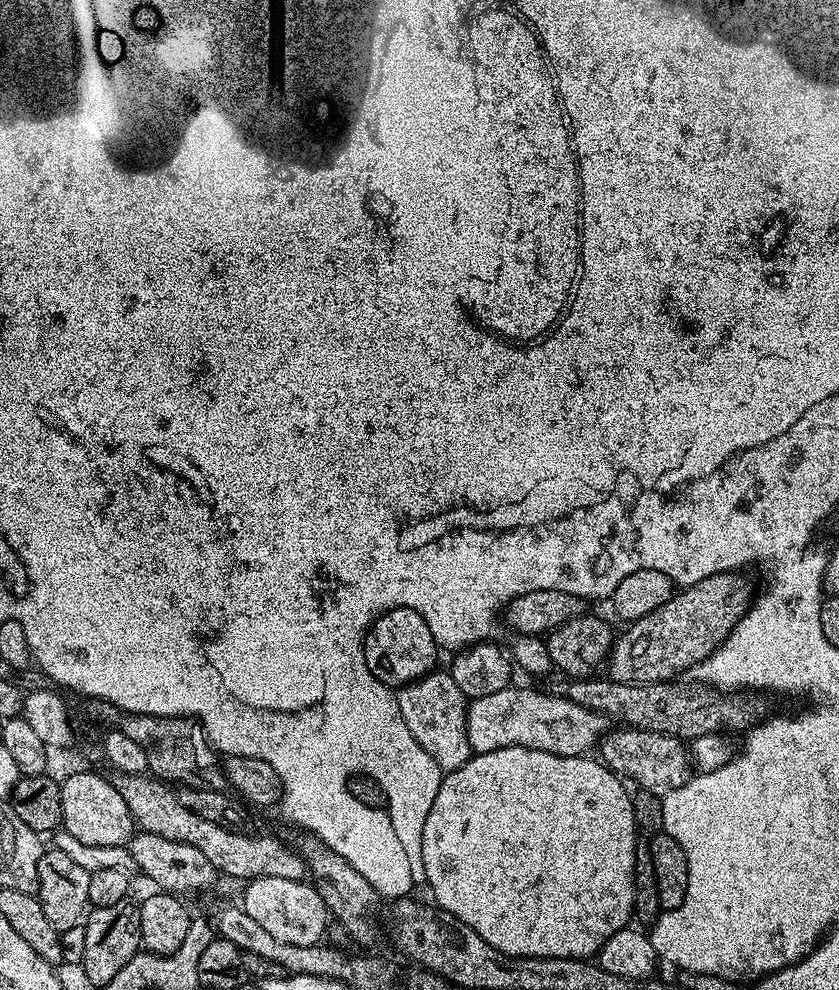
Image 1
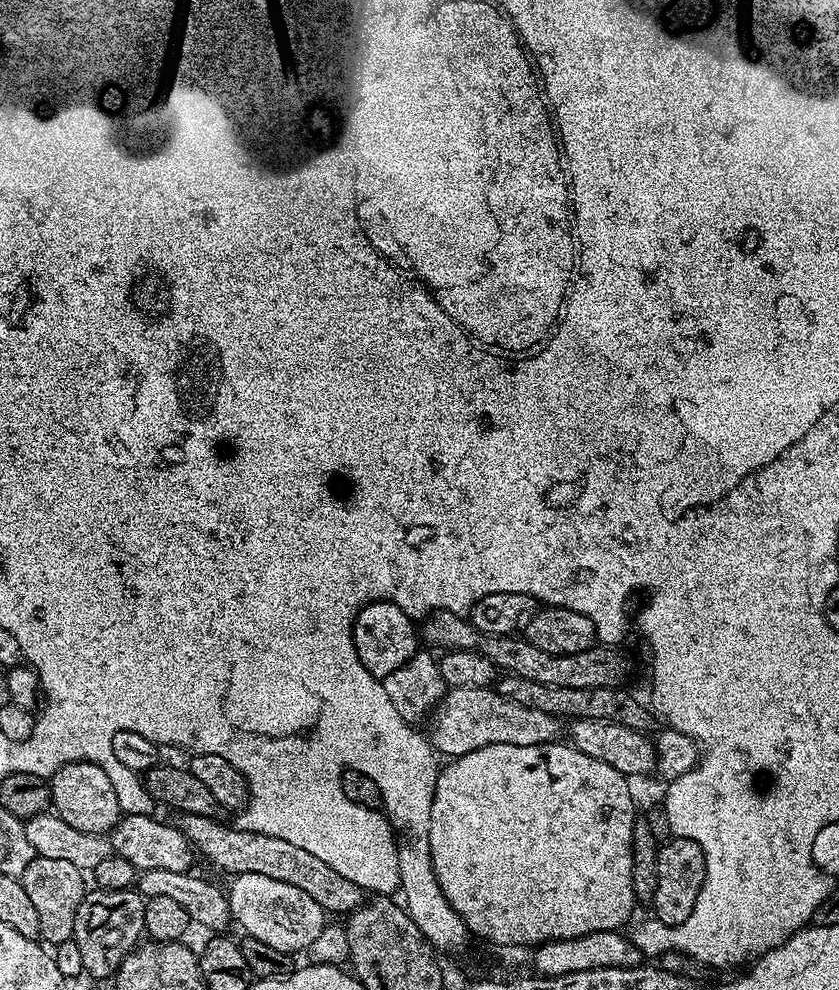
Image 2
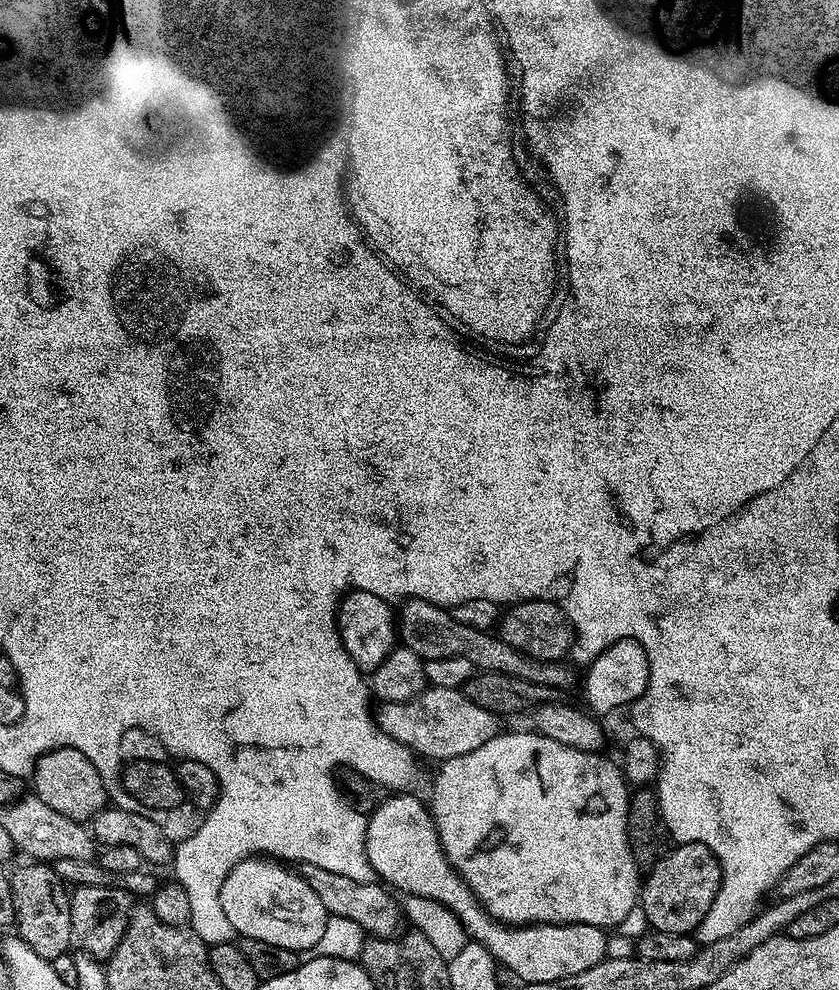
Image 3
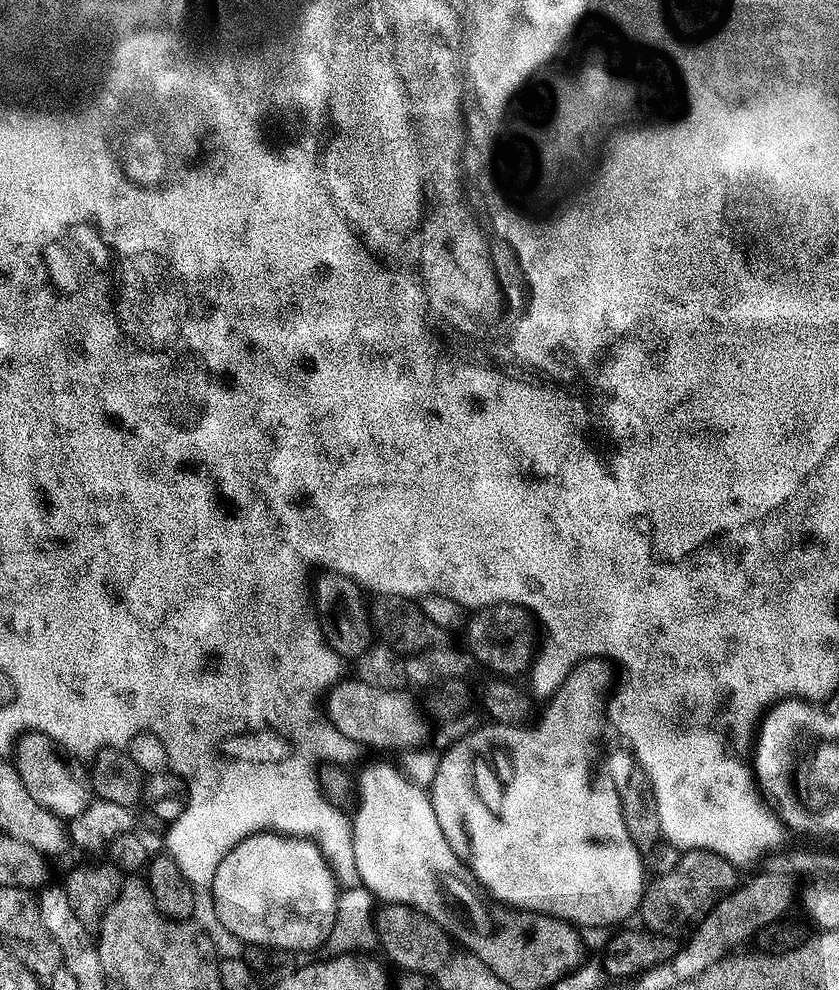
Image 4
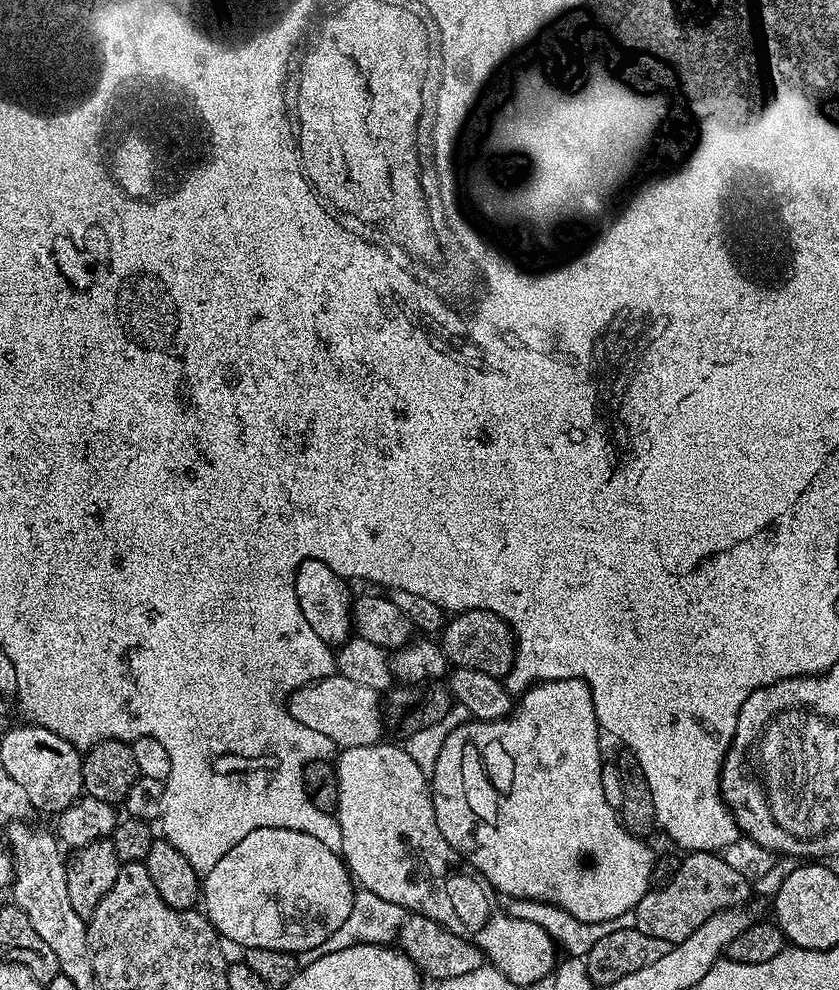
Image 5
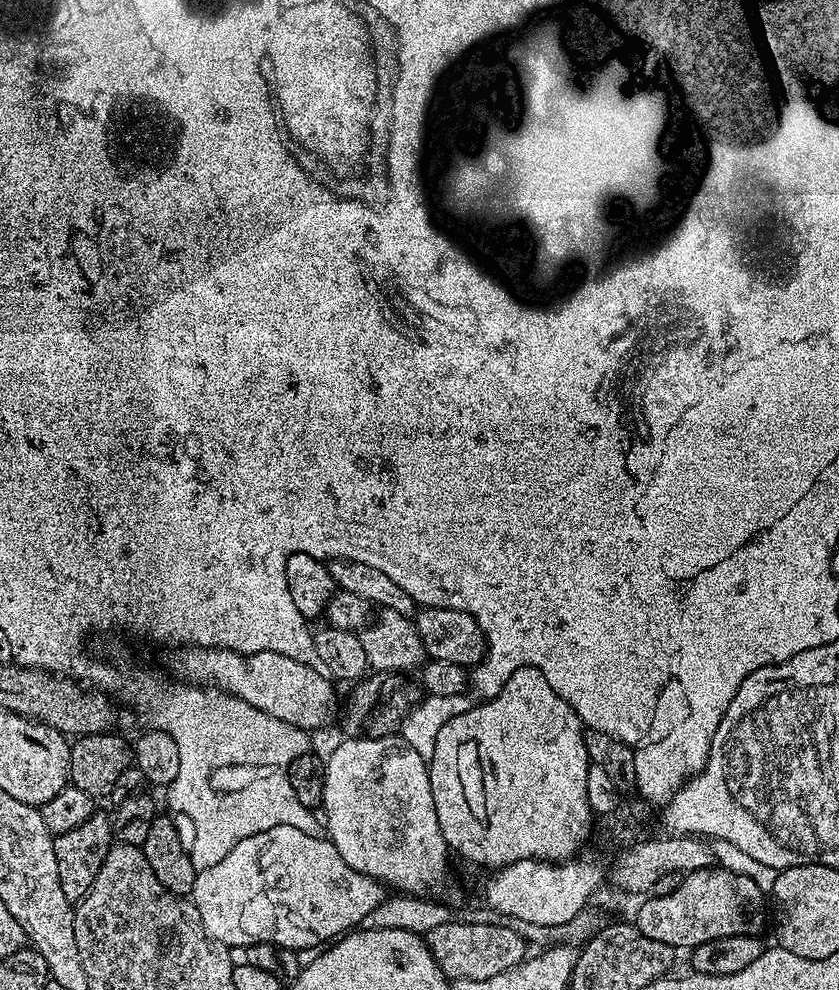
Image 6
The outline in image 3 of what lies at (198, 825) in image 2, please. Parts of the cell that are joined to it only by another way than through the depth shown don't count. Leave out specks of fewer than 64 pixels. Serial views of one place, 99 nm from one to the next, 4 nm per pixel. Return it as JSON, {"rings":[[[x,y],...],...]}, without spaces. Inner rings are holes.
{"rings":[[[301,864],[298,871],[304,881],[322,898],[322,906],[328,911],[329,916],[350,918],[350,922],[358,922],[362,930],[372,938],[392,938],[401,931],[402,904],[395,900],[393,893],[383,883],[360,881],[342,874],[330,874],[322,866]],[[392,895],[392,896],[391,896]],[[400,928],[400,929],[399,929]]]}

